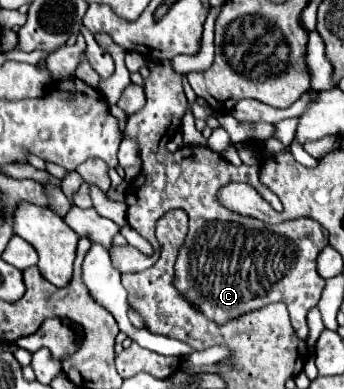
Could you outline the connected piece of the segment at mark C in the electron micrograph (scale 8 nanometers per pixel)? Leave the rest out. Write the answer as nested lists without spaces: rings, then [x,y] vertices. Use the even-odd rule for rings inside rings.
[[[170,60],[150,62],[148,68],[152,70],[150,78],[144,82],[148,102],[142,112],[128,118],[128,124],[122,130],[122,138],[138,142],[140,158],[144,162],[138,178],[134,178],[126,188],[128,224],[152,244],[156,254],[156,220],[172,208],[186,210],[190,230],[188,240],[184,240],[178,250],[174,288],[216,324],[226,324],[268,304],[282,302],[290,310],[296,334],[302,340],[308,340],[306,314],[318,304],[326,282],[316,270],[316,258],[318,252],[328,246],[328,232],[310,218],[286,220],[272,226],[224,208],[218,200],[218,192],[228,182],[246,182],[254,186],[272,204],[272,208],[282,208],[282,202],[260,182],[258,164],[232,166],[218,152],[200,146],[182,146],[176,152],[170,152],[166,148],[174,126],[170,122],[170,102],[188,102],[182,88],[182,76],[174,72]]]

